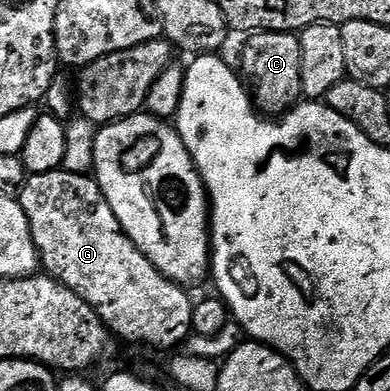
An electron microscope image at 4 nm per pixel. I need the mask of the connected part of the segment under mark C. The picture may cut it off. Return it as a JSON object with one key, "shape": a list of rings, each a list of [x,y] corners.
{"shape":[[[264,30],[249,35],[245,41],[246,47],[242,50],[243,71],[241,70],[241,73],[248,79],[255,107],[263,115],[281,116],[287,110],[299,105],[302,98],[302,84],[300,82],[300,40],[298,34]]]}

